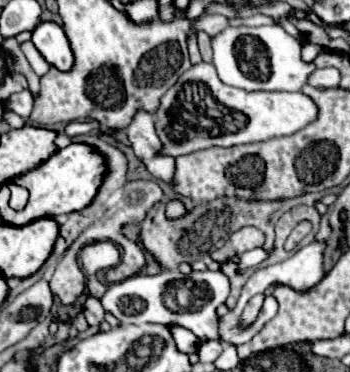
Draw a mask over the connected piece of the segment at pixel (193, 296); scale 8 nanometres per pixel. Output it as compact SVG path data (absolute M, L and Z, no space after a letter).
M163 270L155 276L139 274L117 284L109 284L107 294L101 298L101 304L119 322L131 322L131 324L155 322L155 324L165 324L165 326L183 326L201 340L217 340L217 306L223 304L227 296L229 296L229 278L223 272L203 270L203 272L191 272L183 276L179 270Z

